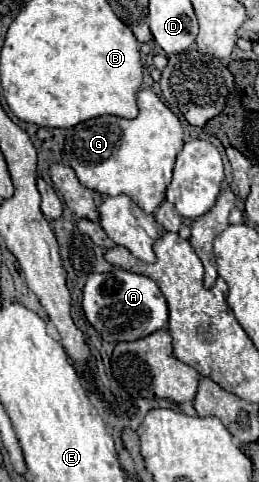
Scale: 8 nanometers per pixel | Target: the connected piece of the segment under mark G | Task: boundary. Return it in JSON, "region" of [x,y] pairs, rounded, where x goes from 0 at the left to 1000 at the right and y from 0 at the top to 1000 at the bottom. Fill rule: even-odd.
{"region":[[[544,187],[529,195],[529,220],[537,220],[537,241],[521,249],[459,249],[459,241],[382,241],[328,249],[290,266],[259,270],[243,336],[282,349],[282,357],[297,361],[305,378],[328,390],[367,394],[398,407],[490,402],[544,436],[591,444],[637,415],[637,394],[660,378],[676,324],[707,307],[707,261],[691,245],[583,187]]]}

